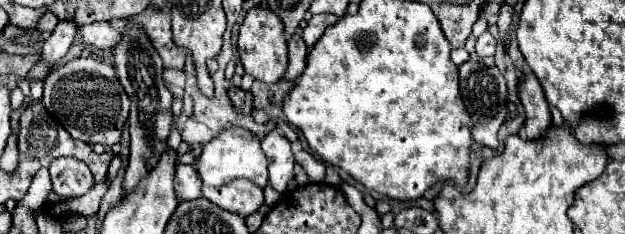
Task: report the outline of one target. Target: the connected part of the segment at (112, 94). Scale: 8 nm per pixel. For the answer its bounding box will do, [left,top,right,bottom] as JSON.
[40,57,130,147]

